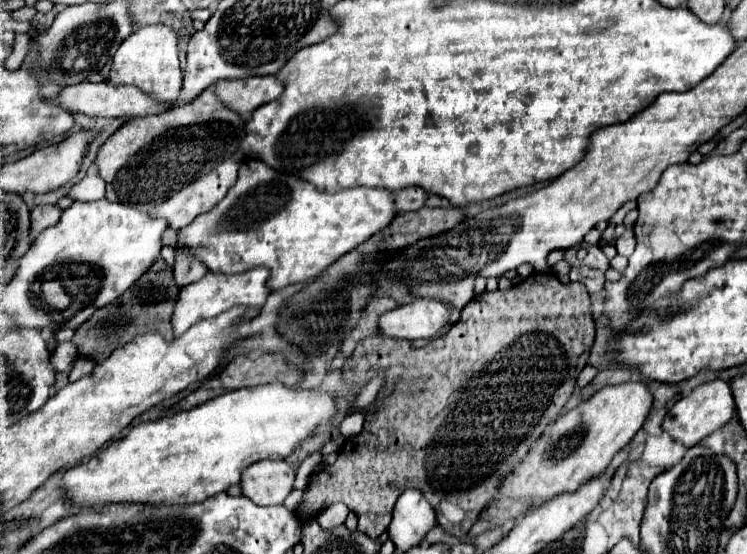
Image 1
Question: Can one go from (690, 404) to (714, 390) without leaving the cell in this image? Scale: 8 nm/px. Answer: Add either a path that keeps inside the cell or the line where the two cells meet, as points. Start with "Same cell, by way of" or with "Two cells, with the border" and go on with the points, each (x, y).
Same cell, by way of (699, 392)

